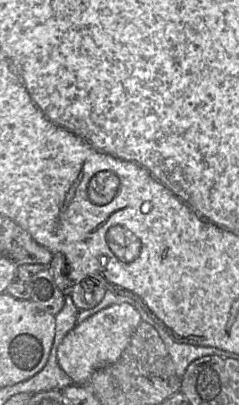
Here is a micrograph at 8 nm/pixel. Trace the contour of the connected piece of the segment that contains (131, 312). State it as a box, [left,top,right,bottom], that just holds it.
[57,303,142,385]

